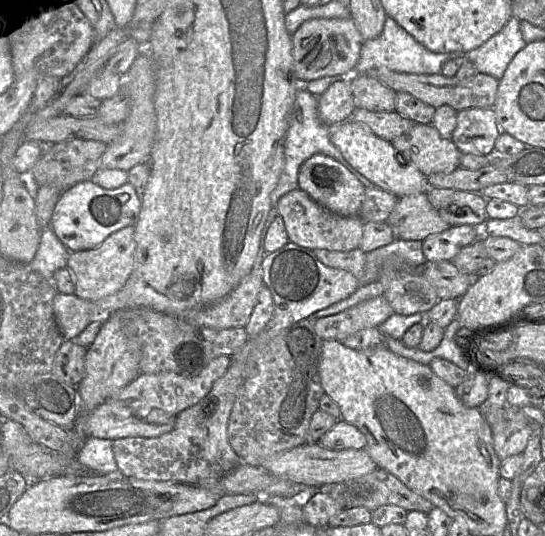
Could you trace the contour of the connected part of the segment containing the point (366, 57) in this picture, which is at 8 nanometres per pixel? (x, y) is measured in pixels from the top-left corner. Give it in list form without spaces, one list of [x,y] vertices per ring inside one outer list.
[[[386,17],[382,33],[374,39],[364,40],[359,60],[352,74],[372,73],[379,67],[386,67],[391,71],[407,74],[433,75],[441,72],[442,66],[449,60],[460,56],[469,56],[462,53],[434,53],[418,43],[396,21]]]

